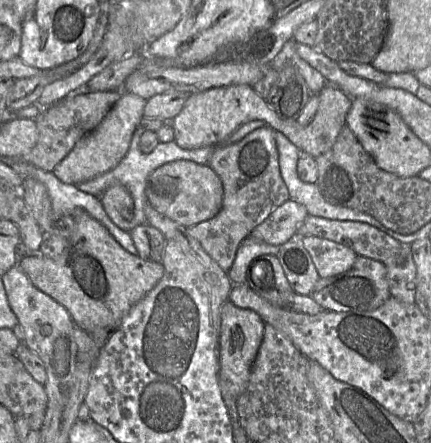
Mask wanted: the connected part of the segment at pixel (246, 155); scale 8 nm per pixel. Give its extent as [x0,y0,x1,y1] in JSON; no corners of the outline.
[184,125,290,272]

